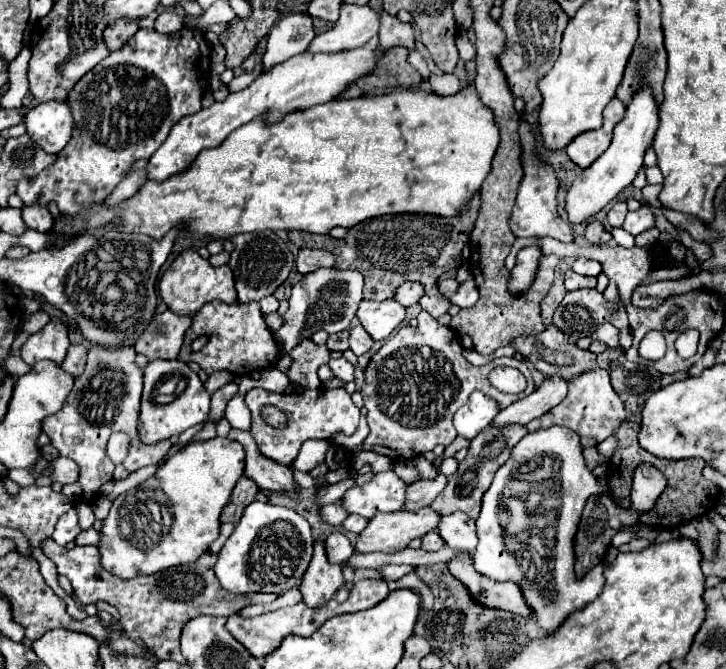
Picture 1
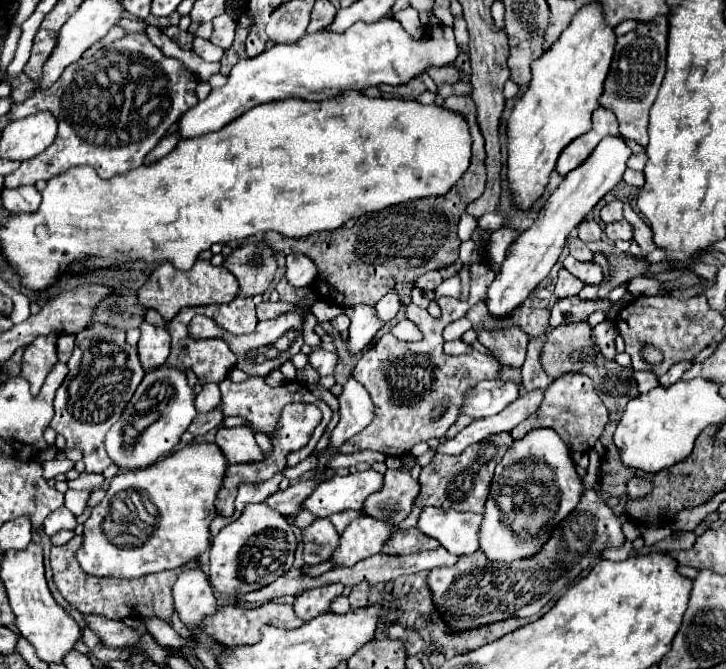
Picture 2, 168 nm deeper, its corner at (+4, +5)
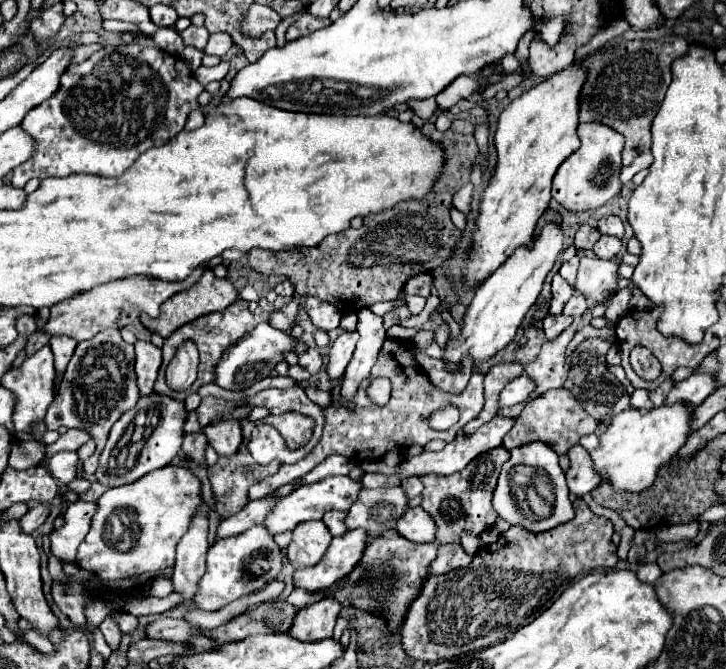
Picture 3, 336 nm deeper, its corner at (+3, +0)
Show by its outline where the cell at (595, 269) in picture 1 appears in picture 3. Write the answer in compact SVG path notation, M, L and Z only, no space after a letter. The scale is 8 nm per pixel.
M571 258L571 260L563 262L561 268L559 268L559 274L561 274L571 286L573 286L573 282L575 282L575 278L577 278L577 266L579 266L579 258Z

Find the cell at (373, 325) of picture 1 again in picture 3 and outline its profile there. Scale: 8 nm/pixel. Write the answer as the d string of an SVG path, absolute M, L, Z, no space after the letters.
M357 330L355 332L341 332L339 338L331 344L329 366L327 366L331 380L337 380L343 376L347 362L353 358L355 346L357 346Z

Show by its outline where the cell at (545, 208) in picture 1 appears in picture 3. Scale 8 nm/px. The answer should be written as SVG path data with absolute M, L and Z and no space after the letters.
M583 256L575 286L591 306L607 302L617 286L617 264L611 260Z

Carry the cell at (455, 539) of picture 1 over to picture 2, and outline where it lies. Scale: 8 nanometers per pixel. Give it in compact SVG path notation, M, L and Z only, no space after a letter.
M422 507L418 517L418 529L438 539L450 553L466 555L474 553L478 545L478 533L482 525L482 515L476 513L456 513L452 509L436 509L436 507Z

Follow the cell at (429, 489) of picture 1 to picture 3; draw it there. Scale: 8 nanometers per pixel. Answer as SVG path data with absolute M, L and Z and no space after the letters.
M403 486L391 488L363 488L357 502L347 512L347 528L363 528L369 538L381 536L385 530L397 526L397 518L407 510L407 492Z

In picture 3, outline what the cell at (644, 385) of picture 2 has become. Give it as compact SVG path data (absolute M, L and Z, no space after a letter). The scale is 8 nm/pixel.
M635 390L631 396L631 406L639 408L639 410L649 410L653 408L651 400L649 400L649 392L647 390Z

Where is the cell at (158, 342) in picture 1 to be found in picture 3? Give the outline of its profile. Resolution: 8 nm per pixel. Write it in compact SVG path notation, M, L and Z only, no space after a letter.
M139 340L135 344L135 372L137 372L137 384L139 384L139 390L141 390L141 396L143 394L149 394L153 390L153 384L157 380L157 372L161 368L161 348L157 348L155 344L151 342L143 342Z

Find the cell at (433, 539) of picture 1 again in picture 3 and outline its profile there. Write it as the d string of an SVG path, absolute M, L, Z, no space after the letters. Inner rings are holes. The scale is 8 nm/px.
M387 530L383 536L371 540L367 544L367 550L361 558L361 562L355 566L355 570L349 574L349 584L341 588L335 594L309 594L301 588L295 588L287 602L301 608L305 604L313 604L325 596L335 596L339 602L355 604L363 610L371 610L381 614L389 622L389 630L397 630L403 624L403 618L407 614L409 604L417 598L421 592L423 580L427 578L427 568L437 556L437 544L413 544L407 538L401 538L395 530ZM373 574L373 582L371 582Z

